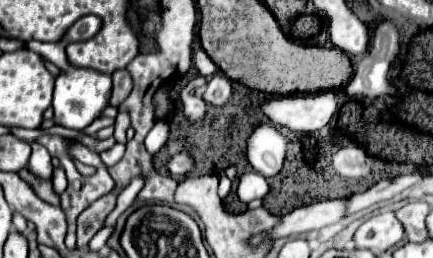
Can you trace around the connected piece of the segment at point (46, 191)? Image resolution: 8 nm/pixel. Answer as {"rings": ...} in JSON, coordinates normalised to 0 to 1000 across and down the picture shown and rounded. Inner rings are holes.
{"rings":[[[62,655],[44,663],[44,678],[48,678],[53,702],[62,702],[62,709],[76,725],[76,740],[81,740],[99,779],[109,779],[109,787],[118,787],[118,795],[136,795],[136,764],[132,764],[132,748],[122,740],[118,702],[95,702],[95,694],[76,686]]]}

